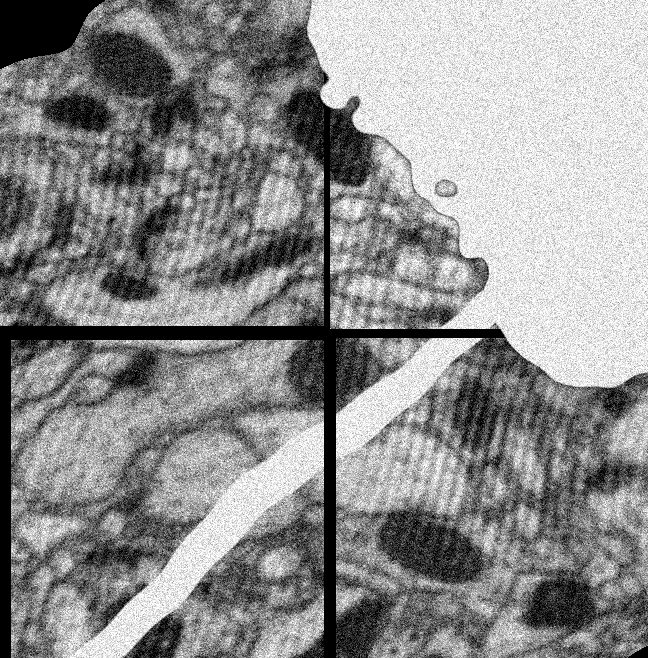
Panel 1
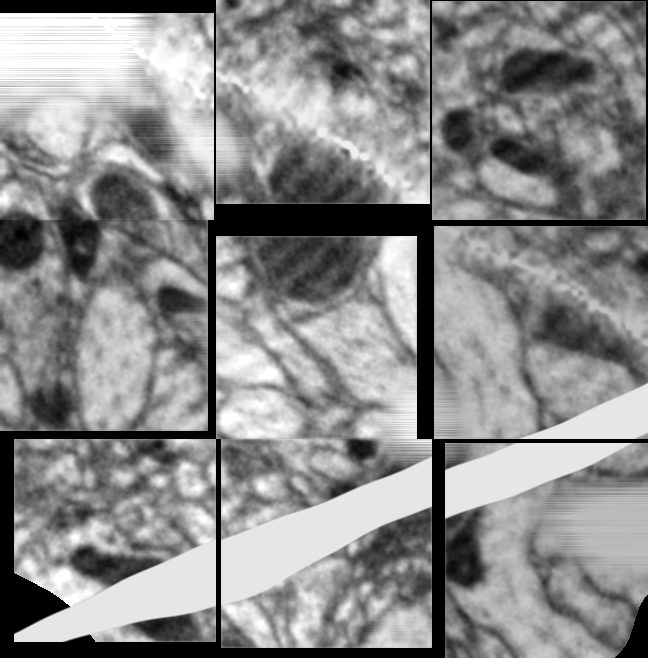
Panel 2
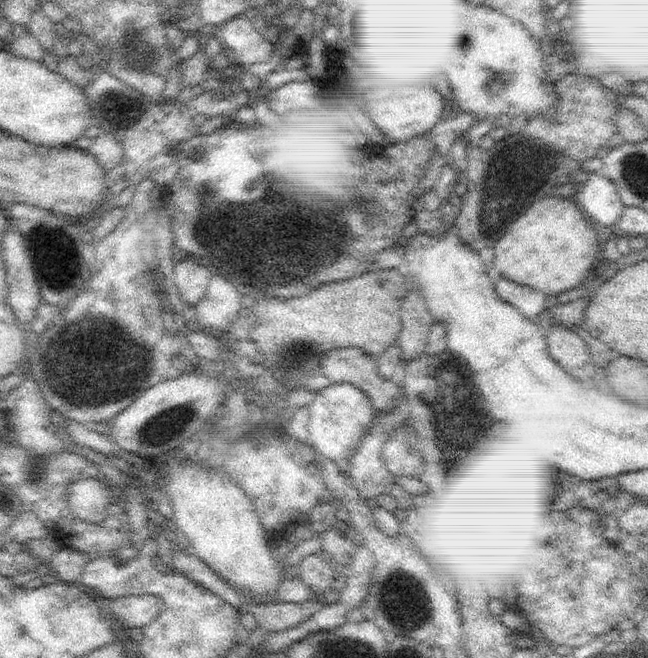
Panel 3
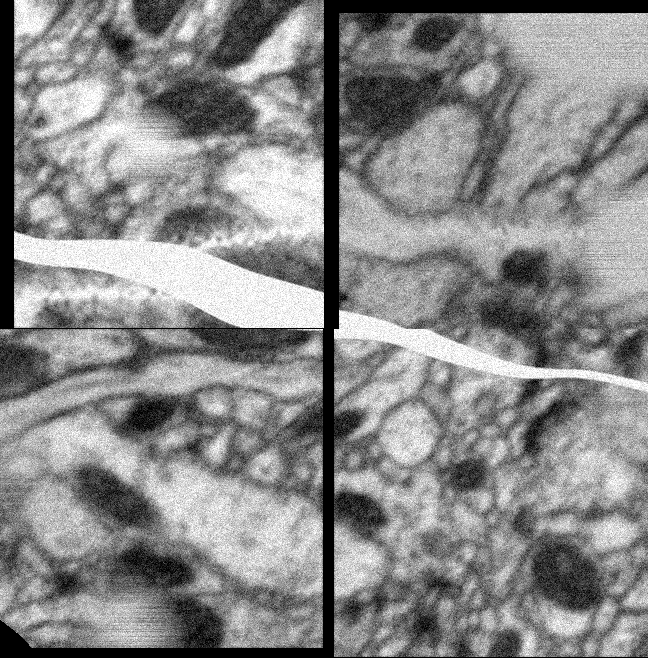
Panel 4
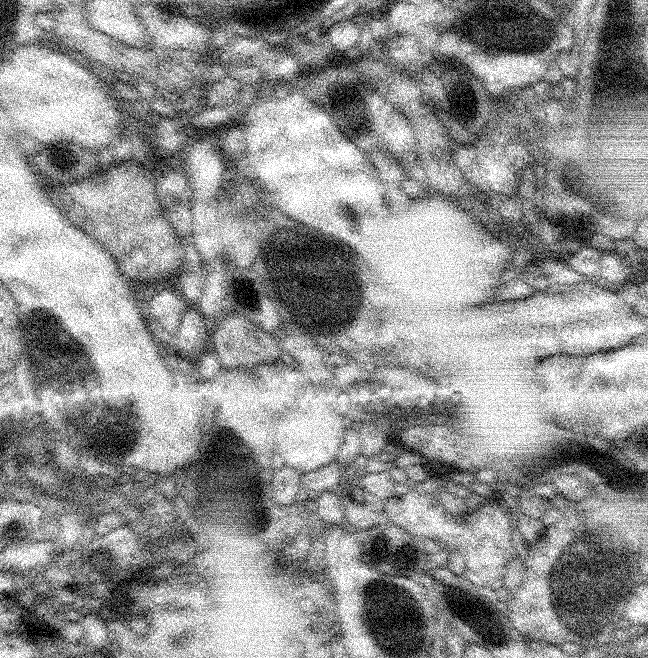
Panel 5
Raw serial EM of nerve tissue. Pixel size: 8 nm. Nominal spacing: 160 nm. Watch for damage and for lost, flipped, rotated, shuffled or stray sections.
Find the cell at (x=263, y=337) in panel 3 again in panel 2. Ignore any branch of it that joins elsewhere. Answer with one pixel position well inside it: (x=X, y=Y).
(x=360, y=346)

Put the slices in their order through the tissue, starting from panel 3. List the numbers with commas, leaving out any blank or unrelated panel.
3, 2, 4, 1, 5

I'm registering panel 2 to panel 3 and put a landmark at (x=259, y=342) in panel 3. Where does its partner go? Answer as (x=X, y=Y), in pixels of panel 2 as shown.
(x=251, y=325)

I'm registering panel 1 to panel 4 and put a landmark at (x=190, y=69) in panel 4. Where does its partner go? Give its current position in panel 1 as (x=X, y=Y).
(x=425, y=594)

